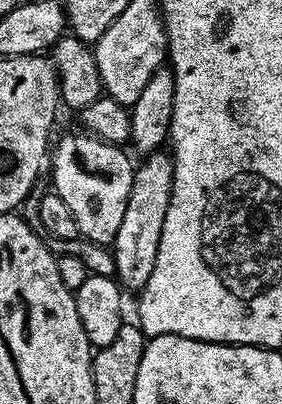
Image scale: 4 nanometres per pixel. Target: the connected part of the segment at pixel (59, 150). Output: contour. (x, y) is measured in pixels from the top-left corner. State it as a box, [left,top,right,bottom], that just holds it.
[52,133,135,244]

